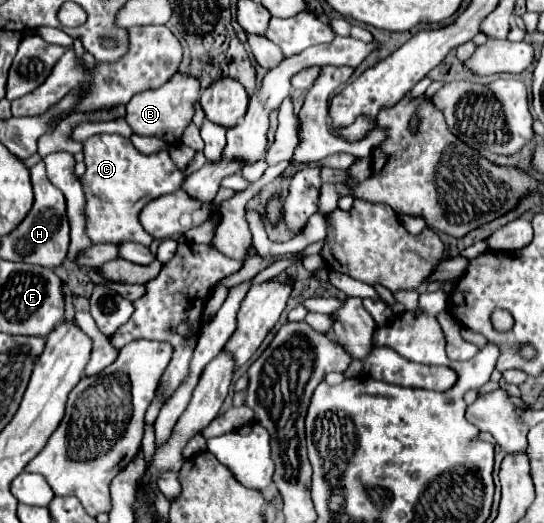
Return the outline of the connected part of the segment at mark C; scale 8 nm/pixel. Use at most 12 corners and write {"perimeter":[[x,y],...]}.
{"perimeter":[[84,142],[86,236],[150,246],[138,222],[184,176],[166,150]]}

